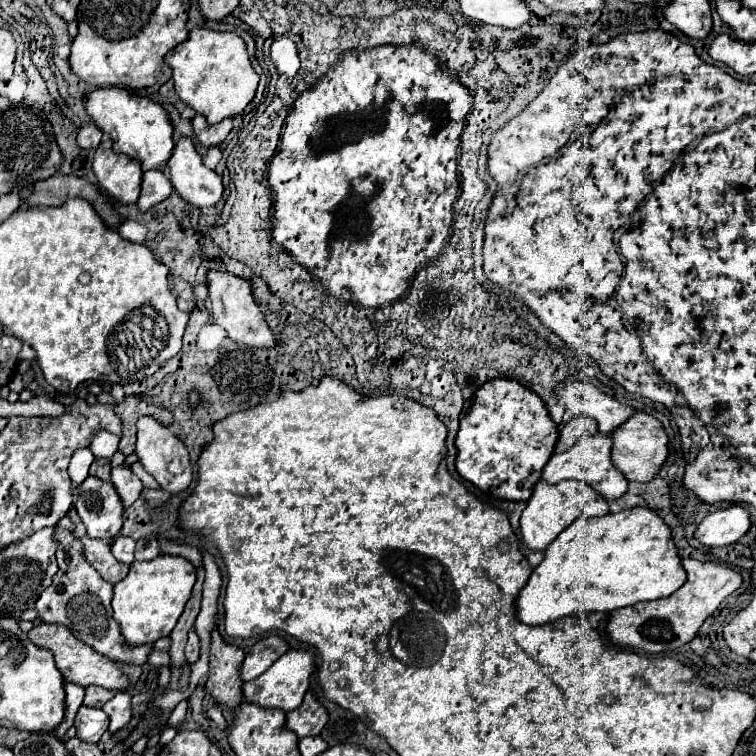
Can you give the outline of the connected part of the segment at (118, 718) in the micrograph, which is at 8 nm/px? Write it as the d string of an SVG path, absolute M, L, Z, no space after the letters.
M129 691L115 693L115 697L103 705L103 711L107 713L107 717L111 721L111 725L109 725L111 733L123 729L133 717L131 715L131 693Z

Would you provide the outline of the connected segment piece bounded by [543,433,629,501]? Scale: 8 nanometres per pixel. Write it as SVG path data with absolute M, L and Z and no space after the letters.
M595 433L591 437L583 437L579 439L567 453L559 453L553 455L547 465L543 467L543 479L547 483L559 483L563 479L577 479L577 481L585 481L589 483L597 493L601 493L607 501L623 497L627 493L627 479L623 477L623 473L619 473L619 469L613 465L611 461L611 447L613 447L613 439L609 435L601 435Z

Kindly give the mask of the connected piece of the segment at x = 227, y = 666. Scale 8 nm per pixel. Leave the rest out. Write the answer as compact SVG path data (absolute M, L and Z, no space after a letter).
M217 627L211 631L211 645L209 645L209 679L205 689L213 695L213 699L229 709L235 709L239 701L243 701L241 693L241 677L239 667L245 659L245 651L239 647L229 647Z

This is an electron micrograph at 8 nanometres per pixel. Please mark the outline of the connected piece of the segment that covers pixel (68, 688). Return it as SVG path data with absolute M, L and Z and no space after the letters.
M65 683L65 717L61 721L61 725L57 727L57 733L63 735L71 725L73 725L73 717L77 715L77 709L83 703L83 687L75 685L75 683Z

